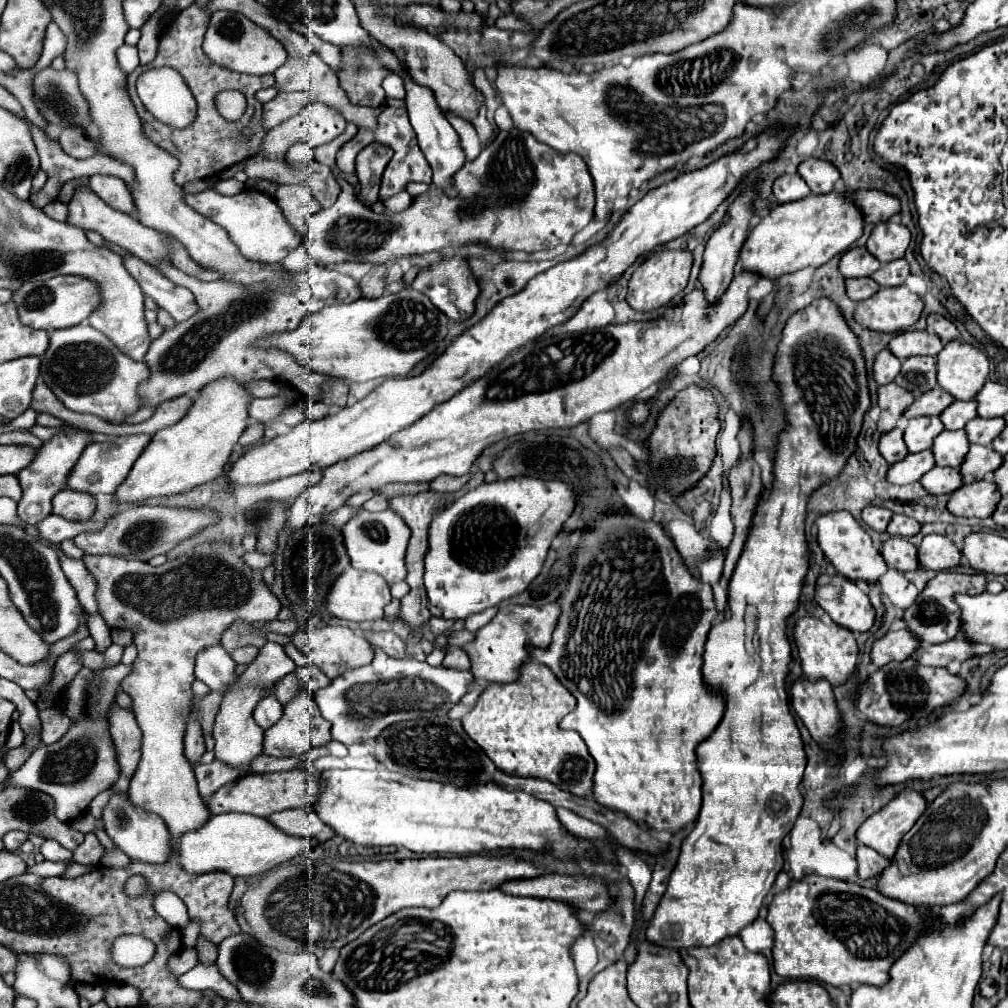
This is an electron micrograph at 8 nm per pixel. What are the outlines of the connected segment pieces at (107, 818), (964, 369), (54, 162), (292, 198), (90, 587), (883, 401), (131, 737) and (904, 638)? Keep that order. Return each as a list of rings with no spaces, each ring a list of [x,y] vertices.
[[[113,794],[109,804],[103,810],[103,822],[105,832],[115,842],[115,846],[125,852],[135,862],[147,862],[147,864],[163,864],[171,856],[171,836],[163,820],[151,812],[145,812],[141,808],[135,808],[127,794]]]
[[[951,340],[935,358],[937,382],[955,400],[973,400],[987,382],[989,362],[975,346]]]
[[[29,122],[29,128],[31,128],[31,136],[33,136],[33,142],[35,142],[35,146],[37,146],[37,152],[39,152],[39,158],[41,158],[41,170],[47,174],[47,182],[45,182],[45,186],[43,186],[43,190],[39,190],[35,196],[31,196],[31,202],[35,204],[35,206],[39,206],[39,208],[43,208],[43,206],[47,206],[49,202],[53,202],[55,198],[57,198],[59,193],[59,188],[67,182],[67,180],[73,180],[73,178],[81,178],[81,176],[93,176],[93,174],[107,174],[107,176],[117,176],[117,178],[121,178],[121,180],[125,180],[127,184],[131,184],[133,182],[133,176],[135,176],[135,172],[125,164],[121,164],[121,162],[117,162],[117,160],[113,160],[111,156],[107,156],[107,154],[97,154],[97,156],[93,156],[93,158],[87,158],[87,160],[75,160],[75,158],[71,158],[71,156],[67,156],[63,150],[61,150],[61,146],[55,142],[55,140],[51,140],[39,126],[35,126],[35,124],[31,124]]]
[[[279,186],[277,204],[283,210],[287,222],[301,234],[301,238],[303,232],[307,232],[307,220],[321,210],[321,204],[307,186]]]
[[[51,544],[51,548],[57,550],[59,562],[61,562],[61,570],[65,572],[67,580],[69,580],[71,586],[75,588],[77,598],[81,600],[81,606],[85,608],[85,612],[87,612],[87,614],[97,612],[97,608],[95,608],[95,580],[93,580],[91,574],[87,572],[85,564],[83,564],[81,560],[75,560],[75,558],[65,556],[63,550],[61,550],[57,544]]]
[[[891,382],[891,384],[879,386],[877,400],[879,400],[879,408],[881,408],[881,416],[877,420],[877,430],[883,434],[883,432],[889,432],[895,428],[895,422],[909,408],[909,404],[913,402],[913,396]]]
[[[113,708],[109,712],[109,722],[113,744],[119,754],[121,774],[131,780],[141,760],[141,730],[135,716],[123,708]]]
[[[897,630],[897,632],[887,632],[883,638],[873,642],[871,648],[871,664],[877,668],[893,662],[893,660],[905,660],[915,654],[915,648],[919,648],[919,640],[911,636],[911,632]]]

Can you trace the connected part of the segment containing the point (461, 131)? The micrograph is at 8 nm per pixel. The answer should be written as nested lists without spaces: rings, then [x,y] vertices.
[[[445,114],[445,116],[447,116],[447,120],[453,124],[455,132],[459,134],[467,160],[479,156],[479,152],[481,152],[481,144],[479,144],[479,140],[477,140],[477,134],[475,134],[473,124],[469,124],[465,118],[461,118],[461,116],[457,116],[457,114]]]

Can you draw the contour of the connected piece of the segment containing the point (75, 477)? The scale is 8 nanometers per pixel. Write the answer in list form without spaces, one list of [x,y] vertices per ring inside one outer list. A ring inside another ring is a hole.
[[[127,434],[127,436],[117,436],[113,440],[107,440],[107,442],[89,444],[71,472],[67,488],[77,490],[77,492],[89,492],[89,494],[99,494],[99,492],[113,494],[117,486],[127,478],[131,466],[135,464],[135,460],[141,456],[141,452],[145,450],[149,442],[151,442],[151,434]]]

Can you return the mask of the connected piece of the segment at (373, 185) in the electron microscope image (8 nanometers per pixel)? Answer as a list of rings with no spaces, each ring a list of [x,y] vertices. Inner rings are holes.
[[[371,142],[367,144],[355,160],[355,172],[359,176],[361,182],[361,200],[365,206],[369,206],[371,202],[377,202],[379,198],[379,186],[381,186],[381,174],[385,170],[385,166],[389,164],[393,156],[393,150],[385,144],[379,142]]]

